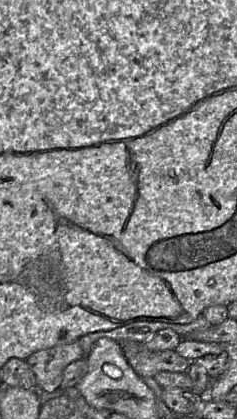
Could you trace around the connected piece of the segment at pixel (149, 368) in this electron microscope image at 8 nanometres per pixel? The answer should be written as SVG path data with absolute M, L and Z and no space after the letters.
M130 340L118 342L126 360L141 378L154 377L161 371L187 372L191 361L175 350L150 351L143 343Z

